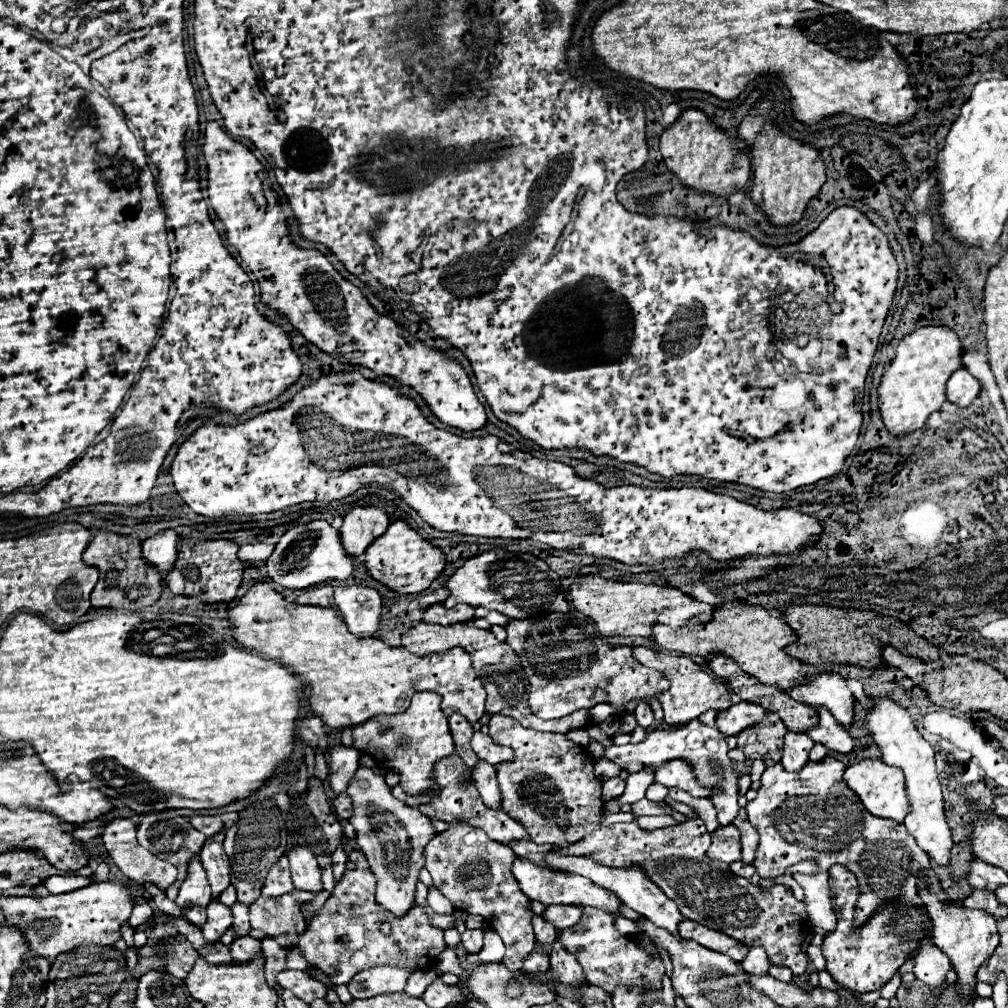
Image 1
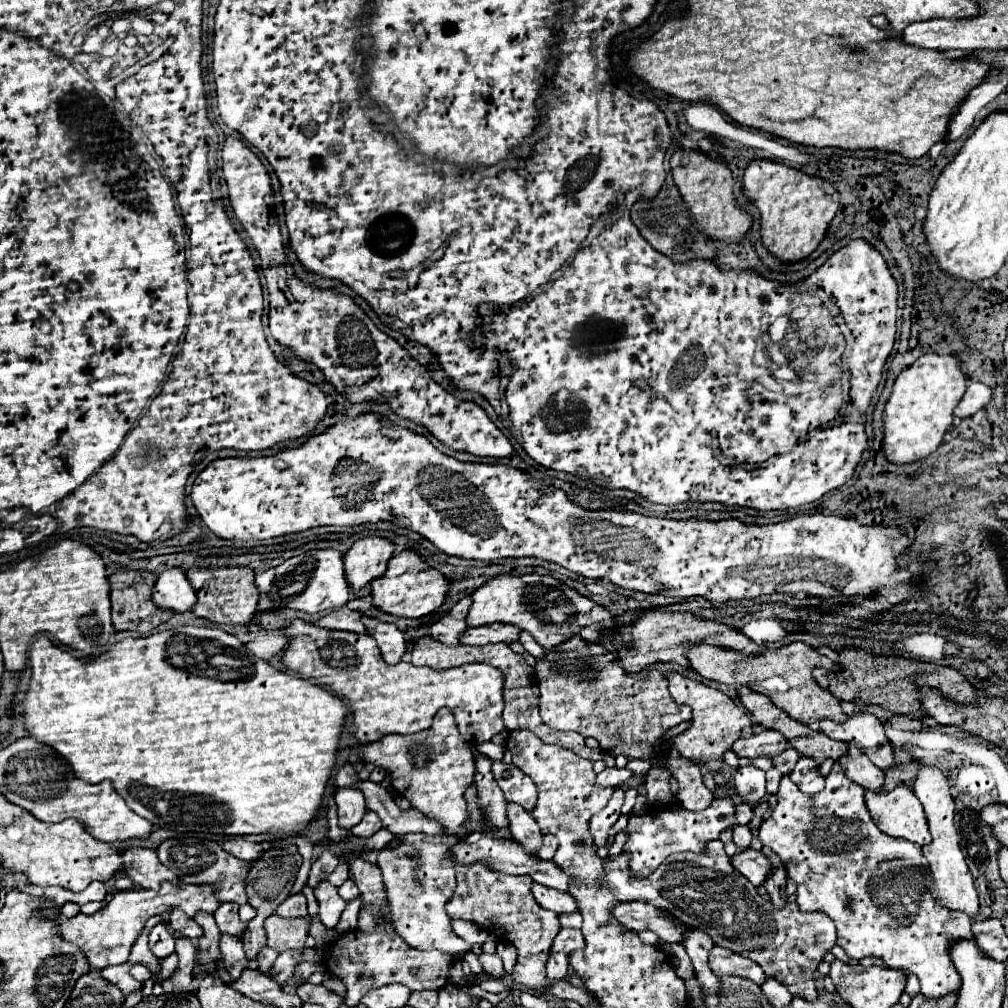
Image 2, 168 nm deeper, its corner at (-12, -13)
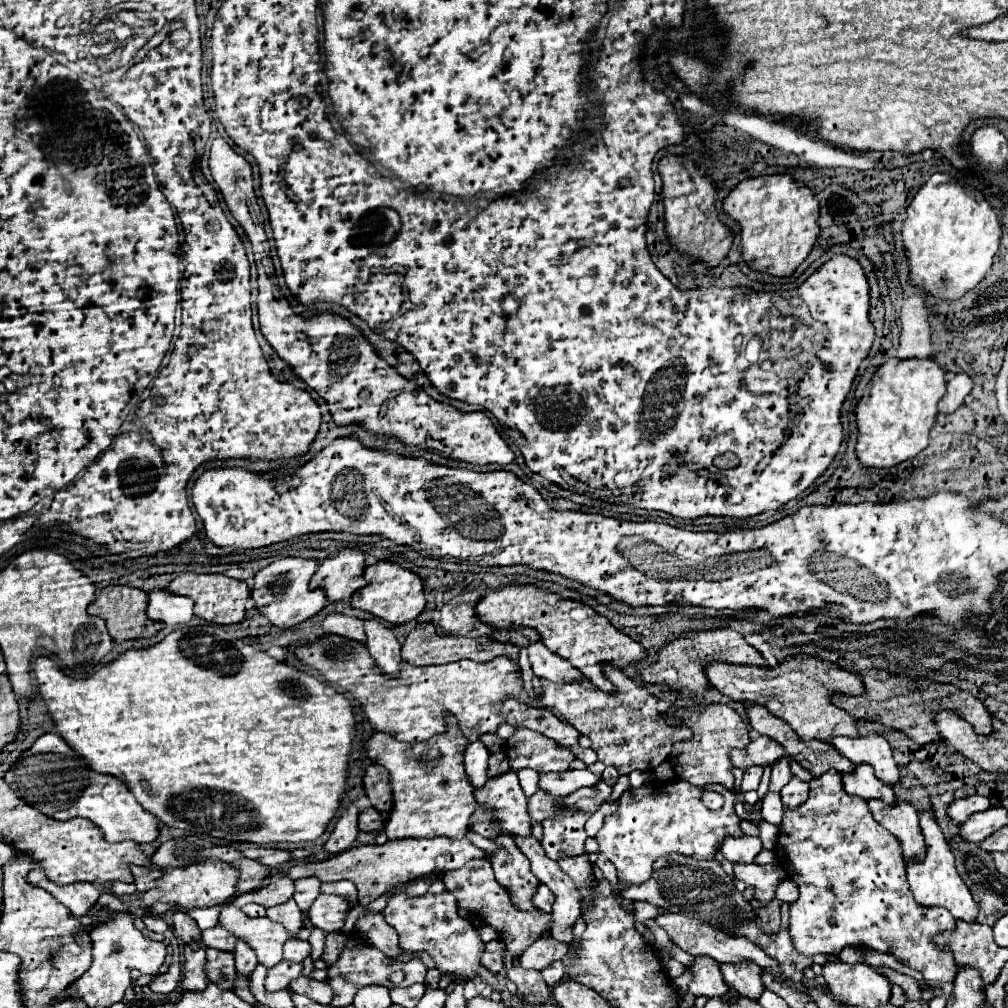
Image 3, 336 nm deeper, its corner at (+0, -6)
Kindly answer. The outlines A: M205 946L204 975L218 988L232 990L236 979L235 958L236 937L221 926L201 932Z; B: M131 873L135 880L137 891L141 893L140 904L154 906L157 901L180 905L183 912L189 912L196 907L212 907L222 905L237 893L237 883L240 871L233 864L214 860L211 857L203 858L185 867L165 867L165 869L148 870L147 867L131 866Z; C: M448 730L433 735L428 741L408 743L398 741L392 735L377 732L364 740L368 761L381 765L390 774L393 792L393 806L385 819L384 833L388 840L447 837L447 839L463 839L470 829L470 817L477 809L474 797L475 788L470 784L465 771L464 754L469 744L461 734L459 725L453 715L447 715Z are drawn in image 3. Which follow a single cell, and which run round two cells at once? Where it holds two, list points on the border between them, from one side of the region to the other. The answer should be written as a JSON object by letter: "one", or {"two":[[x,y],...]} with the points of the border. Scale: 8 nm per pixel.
{"A":{"two":[[205,948],[211,947],[232,953]]},"B":{"two":[[164,869],[154,882],[154,885],[141,894]]},"C":"one"}

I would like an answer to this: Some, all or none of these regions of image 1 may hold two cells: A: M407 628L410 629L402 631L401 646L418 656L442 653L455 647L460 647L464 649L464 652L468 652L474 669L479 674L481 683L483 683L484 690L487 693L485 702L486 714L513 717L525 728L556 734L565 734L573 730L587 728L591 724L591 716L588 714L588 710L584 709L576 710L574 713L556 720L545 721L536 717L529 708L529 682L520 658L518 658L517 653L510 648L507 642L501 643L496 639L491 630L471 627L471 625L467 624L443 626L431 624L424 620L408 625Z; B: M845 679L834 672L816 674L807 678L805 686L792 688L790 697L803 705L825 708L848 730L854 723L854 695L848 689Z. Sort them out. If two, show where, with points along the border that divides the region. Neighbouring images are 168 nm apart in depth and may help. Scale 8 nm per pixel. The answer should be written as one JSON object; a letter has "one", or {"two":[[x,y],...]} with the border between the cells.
{"A":"one","B":"one"}

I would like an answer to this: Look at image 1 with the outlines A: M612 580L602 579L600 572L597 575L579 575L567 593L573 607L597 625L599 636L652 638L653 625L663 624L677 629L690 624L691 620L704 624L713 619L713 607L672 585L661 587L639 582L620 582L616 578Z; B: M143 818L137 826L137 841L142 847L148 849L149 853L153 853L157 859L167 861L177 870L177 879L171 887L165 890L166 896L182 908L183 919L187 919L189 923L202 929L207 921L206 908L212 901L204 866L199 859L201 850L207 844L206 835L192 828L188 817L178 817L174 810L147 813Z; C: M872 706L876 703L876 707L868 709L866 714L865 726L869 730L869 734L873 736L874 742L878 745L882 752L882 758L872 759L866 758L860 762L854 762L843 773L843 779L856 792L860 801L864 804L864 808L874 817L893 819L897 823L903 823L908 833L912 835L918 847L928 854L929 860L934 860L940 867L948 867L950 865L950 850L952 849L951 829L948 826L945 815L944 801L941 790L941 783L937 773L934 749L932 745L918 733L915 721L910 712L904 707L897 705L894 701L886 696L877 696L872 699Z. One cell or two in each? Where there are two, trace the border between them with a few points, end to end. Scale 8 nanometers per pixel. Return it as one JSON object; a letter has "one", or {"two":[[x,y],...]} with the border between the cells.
{"A":"one","B":{"two":[[198,856],[196,855],[188,864],[186,878],[181,883],[175,900]]},"C":{"two":[[880,760],[891,766],[896,766],[903,772],[905,792],[910,803],[903,822]]}}

